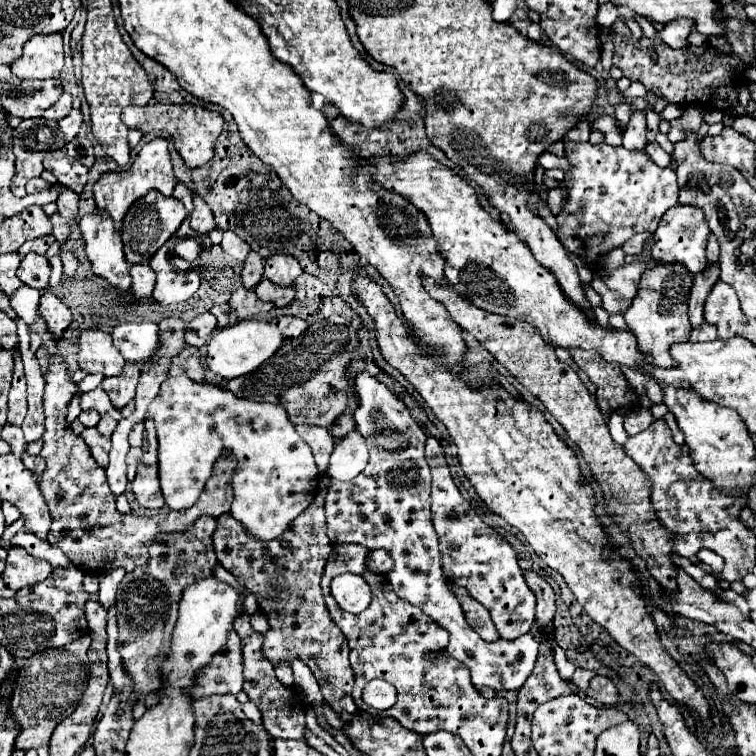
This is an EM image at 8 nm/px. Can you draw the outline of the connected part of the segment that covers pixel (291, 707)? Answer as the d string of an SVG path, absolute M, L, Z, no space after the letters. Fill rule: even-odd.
M247 613L237 617L233 629L239 633L241 647L243 647L243 665L245 665L245 671L243 671L245 673L245 685L243 685L243 691L259 707L259 711L263 715L263 727L275 739L305 739L305 731L307 731L307 725L305 725L305 703L301 703L301 697L297 695L297 691L293 687L283 685L275 677L273 665L263 655L263 649L261 649L263 647L263 635L257 633L251 627Z

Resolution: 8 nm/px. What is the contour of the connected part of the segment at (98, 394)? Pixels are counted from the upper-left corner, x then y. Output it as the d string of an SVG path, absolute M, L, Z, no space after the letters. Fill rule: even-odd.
M97 387L97 389L89 391L89 393L83 393L83 397L81 397L81 409L83 411L85 409L97 409L103 419L107 419L107 417L115 421L122 419L120 410L114 408L109 403L109 397L107 397L107 393L101 387Z

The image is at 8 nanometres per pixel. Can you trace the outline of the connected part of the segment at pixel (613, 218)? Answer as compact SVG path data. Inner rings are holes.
M565 139L565 155L571 161L571 171L565 175L569 197L557 217L557 237L567 251L573 251L587 265L595 263L601 253L623 245L637 233L647 229L655 231L663 213L677 203L679 187L675 171L671 167L659 167L645 151L627 151L621 145L613 147L605 143L569 143ZM577 237L591 251L575 251Z

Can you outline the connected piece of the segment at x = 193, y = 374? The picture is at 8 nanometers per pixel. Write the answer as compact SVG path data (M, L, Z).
M185 347L181 351L181 355L175 357L175 361L171 361L171 375L187 375L195 381L205 381L205 369L199 361L199 349L197 347Z

